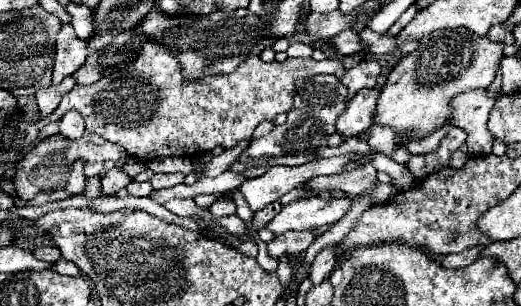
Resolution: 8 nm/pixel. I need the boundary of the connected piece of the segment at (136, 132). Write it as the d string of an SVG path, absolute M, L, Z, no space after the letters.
M146 43L138 59L134 61L132 67L128 67L120 77L102 77L92 85L74 85L70 93L66 93L58 105L58 109L46 117L40 117L38 121L26 121L24 123L24 139L22 139L22 149L16 161L36 143L38 131L52 123L58 121L66 111L76 109L84 121L86 121L86 133L96 133L104 137L110 143L122 145L132 157L150 161L162 155L186 155L186 157L196 157L200 153L212 151L214 147L236 147L240 141L248 141L254 127L262 121L272 121L278 113L288 113L292 109L292 99L294 99L294 85L300 77L310 77L318 73L340 73L342 65L336 59L324 59L324 61L314 61L314 59L286 59L284 63L272 61L266 63L260 57L248 57L234 73L228 75L206 75L198 81L184 83L178 61L174 55L156 45L156 43Z

